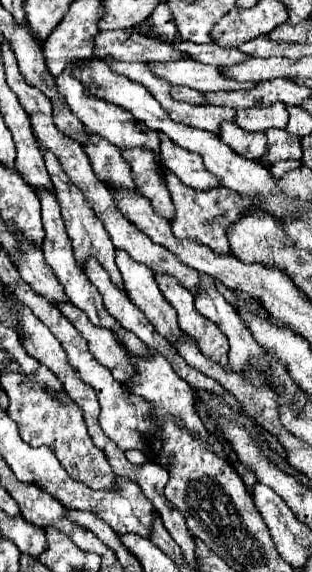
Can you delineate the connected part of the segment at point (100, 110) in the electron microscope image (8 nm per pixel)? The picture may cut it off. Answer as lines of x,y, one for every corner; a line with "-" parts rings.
73,66
65,68
63,74
55,78
57,90
65,96
65,100
67,100
67,104
69,104
71,112
73,112
89,130
93,130
95,134
107,138
111,144
115,144
115,146
121,148
121,150
123,150
123,148
143,146
145,150
151,150
151,152
155,152
155,154
159,156
159,134
157,134
155,130
141,128
141,126
133,120
133,116
131,116
127,110
123,110
123,108
119,108
119,106
115,106
115,104
107,104
107,102
103,102
103,100
91,98
91,96
87,94
85,86
71,74
71,70
73,70

